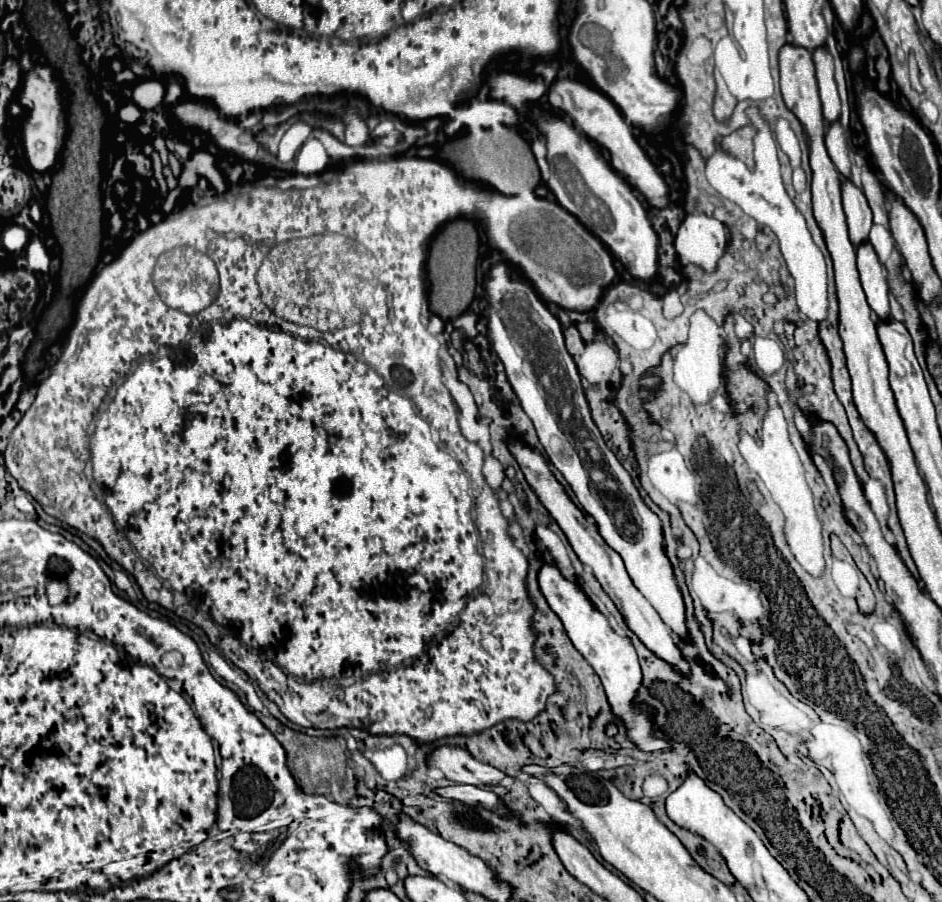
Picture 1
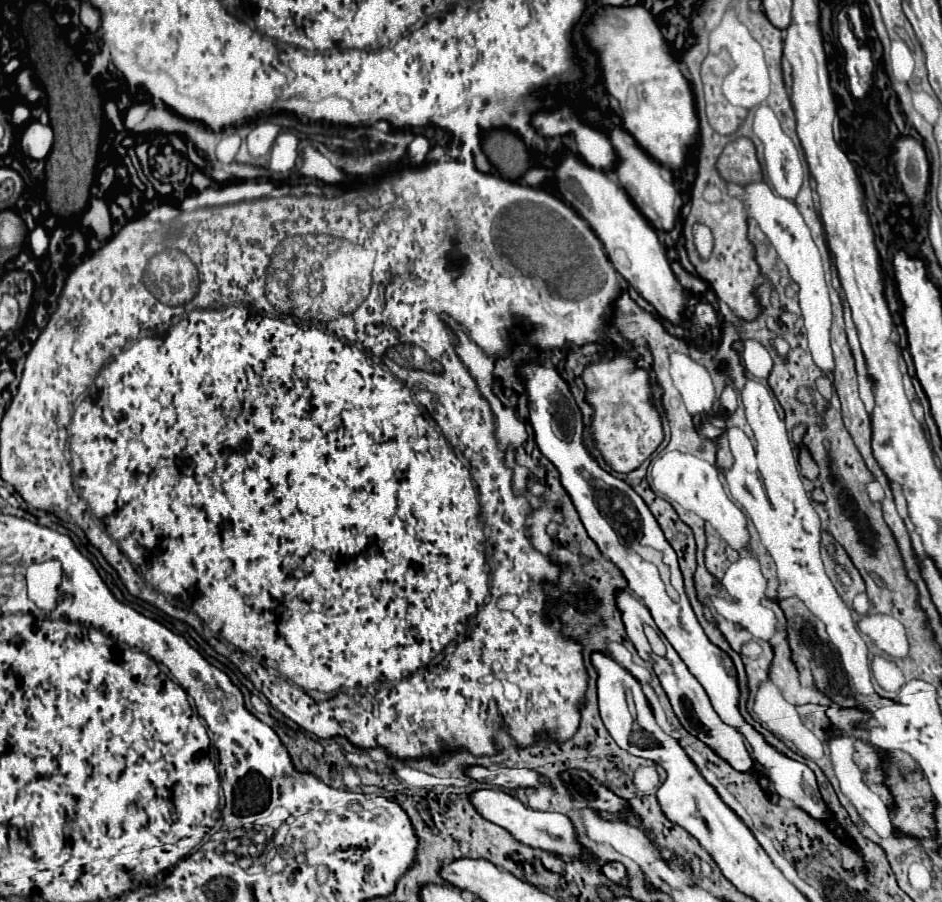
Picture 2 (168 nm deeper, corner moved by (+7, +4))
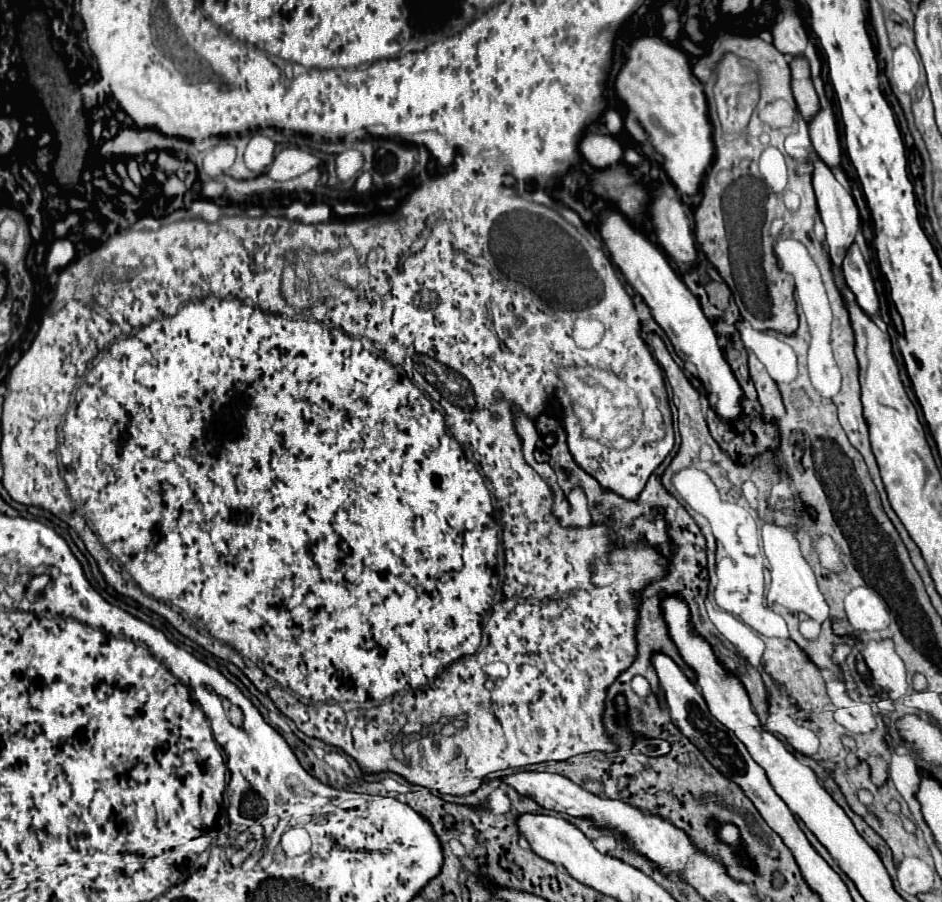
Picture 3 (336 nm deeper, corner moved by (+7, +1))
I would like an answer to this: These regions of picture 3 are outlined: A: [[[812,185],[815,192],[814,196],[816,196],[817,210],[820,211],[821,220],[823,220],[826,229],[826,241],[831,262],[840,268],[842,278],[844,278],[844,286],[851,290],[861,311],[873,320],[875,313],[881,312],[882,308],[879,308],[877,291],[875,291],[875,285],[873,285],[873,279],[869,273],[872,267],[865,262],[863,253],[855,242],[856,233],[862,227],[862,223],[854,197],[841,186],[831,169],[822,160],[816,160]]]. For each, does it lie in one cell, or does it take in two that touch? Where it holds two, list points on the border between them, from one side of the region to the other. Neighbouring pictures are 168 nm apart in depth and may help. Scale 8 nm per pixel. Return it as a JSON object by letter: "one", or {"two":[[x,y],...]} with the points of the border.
{"A":{"two":[[854,241],[846,249],[840,268]]}}

